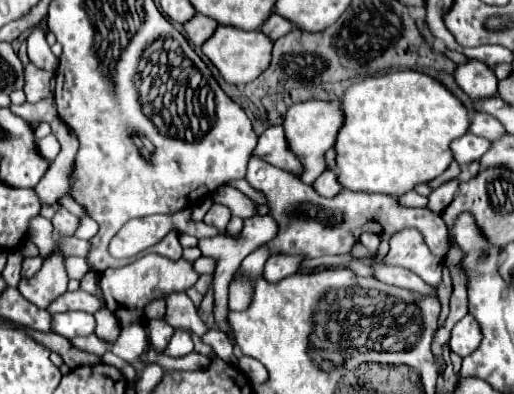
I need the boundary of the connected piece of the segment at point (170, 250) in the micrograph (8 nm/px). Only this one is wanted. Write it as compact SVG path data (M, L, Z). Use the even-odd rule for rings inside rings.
M169 233L163 241L159 241L155 247L147 249L145 253L157 253L157 255L163 255L163 257L169 257L169 259L179 259L181 253L183 253L183 247L179 243L179 235Z

